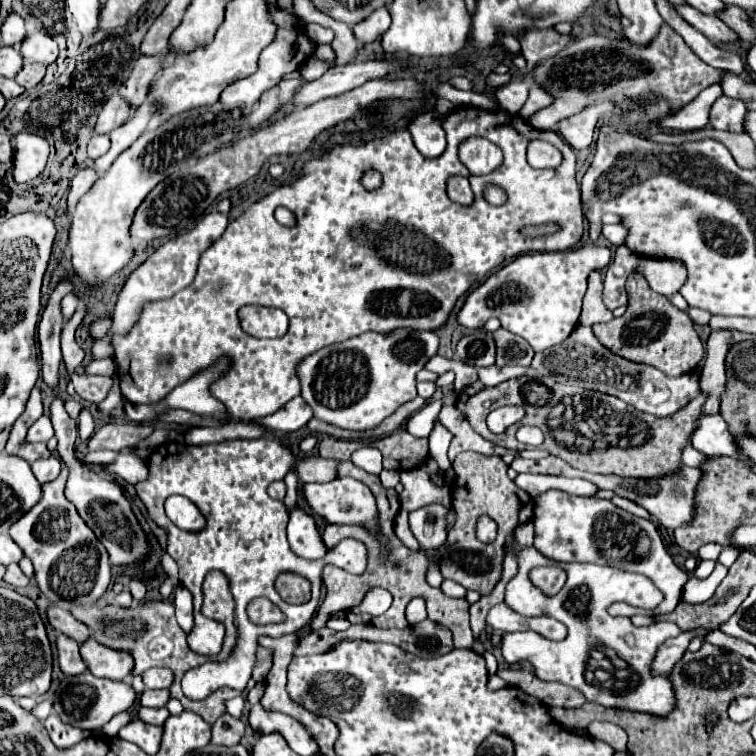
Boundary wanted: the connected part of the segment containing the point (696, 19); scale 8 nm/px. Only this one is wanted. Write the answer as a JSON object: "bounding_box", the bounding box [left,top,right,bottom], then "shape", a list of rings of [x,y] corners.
{"bounding_box":[674,5,738,41],"shape":[[[674,5],[674,9],[680,13],[680,17],[684,17],[684,21],[688,21],[694,29],[702,31],[710,41],[738,41],[738,35],[728,29],[718,17],[708,17],[704,13],[700,13],[698,9],[692,9],[690,5]]]}

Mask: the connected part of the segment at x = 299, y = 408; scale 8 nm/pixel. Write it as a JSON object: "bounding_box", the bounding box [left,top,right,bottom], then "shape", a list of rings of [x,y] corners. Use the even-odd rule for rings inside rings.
{"bounding_box":[252,395,312,431],"shape":[[[298,395],[292,401],[288,401],[280,411],[276,411],[270,417],[257,419],[252,422],[262,423],[268,431],[298,431],[312,419],[310,405]]]}

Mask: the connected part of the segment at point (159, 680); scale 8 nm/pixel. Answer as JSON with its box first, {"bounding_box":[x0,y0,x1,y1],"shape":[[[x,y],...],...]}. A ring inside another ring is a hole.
{"bounding_box":[142,667,172,689],"shape":[[[160,667],[160,669],[148,669],[142,673],[142,681],[148,689],[166,689],[172,685],[172,671],[166,669],[166,667]]]}

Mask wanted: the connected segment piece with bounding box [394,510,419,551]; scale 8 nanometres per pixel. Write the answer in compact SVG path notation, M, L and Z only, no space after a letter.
M402 510L396 515L394 520L394 531L404 545L416 551L419 549L419 543L409 528L408 516L409 512L406 510Z

